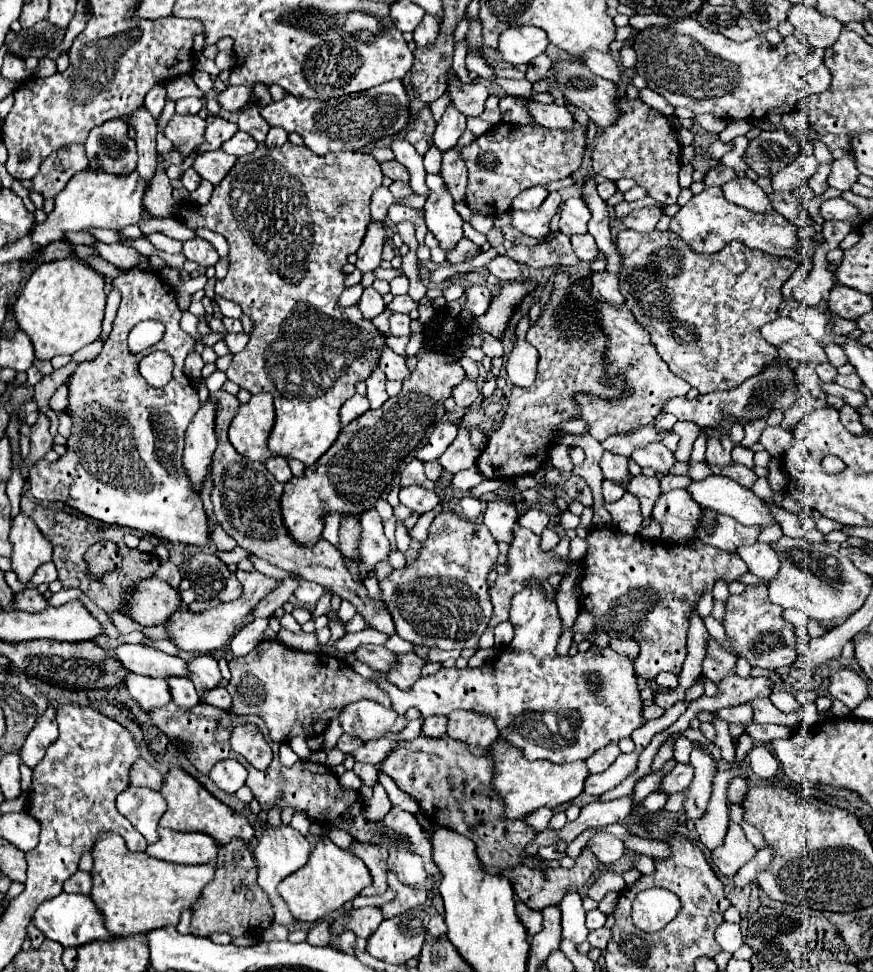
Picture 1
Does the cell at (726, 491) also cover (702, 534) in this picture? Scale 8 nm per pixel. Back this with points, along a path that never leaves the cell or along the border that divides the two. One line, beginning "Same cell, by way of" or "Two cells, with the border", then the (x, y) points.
Two cells, with the border (703, 510), (708, 508), (725, 516), (732, 516), (741, 524), (762, 528)

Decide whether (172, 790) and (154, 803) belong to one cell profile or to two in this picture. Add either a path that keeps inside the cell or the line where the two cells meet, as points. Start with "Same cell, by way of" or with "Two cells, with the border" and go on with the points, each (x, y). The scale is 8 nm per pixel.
Two cells, with the border (158, 827), (163, 814), (167, 811), (167, 801), (161, 796), (160, 792)

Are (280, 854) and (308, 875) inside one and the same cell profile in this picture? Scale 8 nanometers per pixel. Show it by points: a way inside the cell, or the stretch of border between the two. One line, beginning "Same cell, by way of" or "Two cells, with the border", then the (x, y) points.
Two cells, with the border (296, 921), (291, 912), (289, 912), (289, 908), (287, 908), (277, 888), (287, 876), (297, 873), (307, 864), (311, 848)

